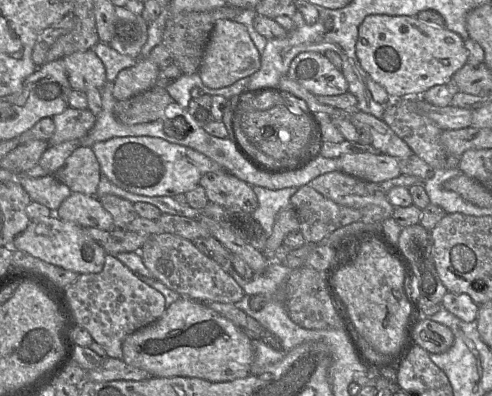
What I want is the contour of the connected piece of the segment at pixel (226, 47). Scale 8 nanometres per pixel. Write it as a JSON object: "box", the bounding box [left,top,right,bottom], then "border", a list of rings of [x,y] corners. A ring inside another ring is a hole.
{"box":[198,19,261,89],"border":[[[219,19],[210,33],[198,73],[205,86],[219,89],[230,86],[242,78],[250,77],[259,70],[260,65],[261,54],[246,26],[234,20]]]}

